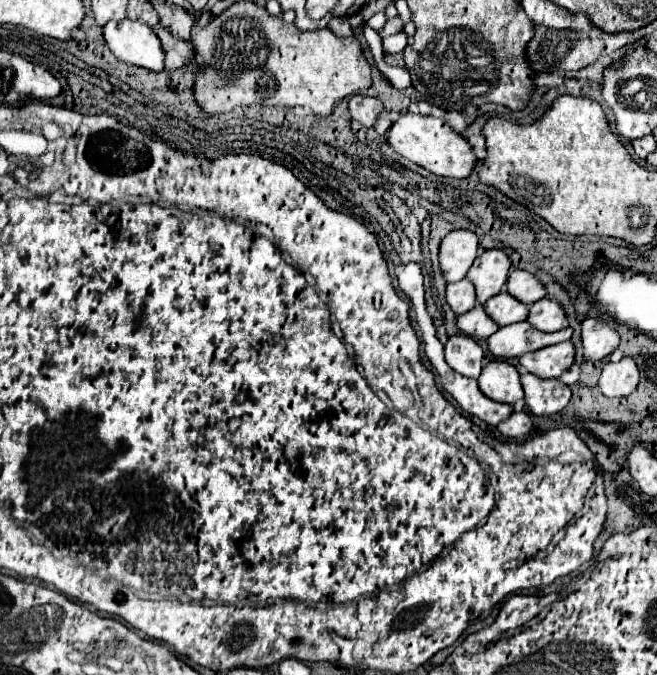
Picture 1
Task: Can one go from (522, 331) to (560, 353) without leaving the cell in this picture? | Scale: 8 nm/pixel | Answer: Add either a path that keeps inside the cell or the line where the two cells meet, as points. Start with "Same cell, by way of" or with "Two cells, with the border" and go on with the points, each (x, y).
Two cells, with the border (516, 361), (523, 354), (535, 352), (535, 350), (545, 348), (545, 346), (552, 346), (559, 344), (559, 342), (570, 340)

